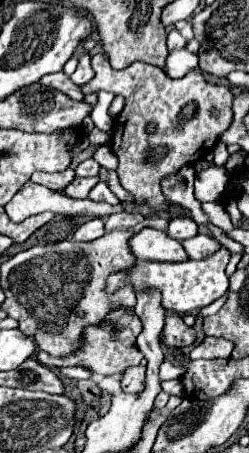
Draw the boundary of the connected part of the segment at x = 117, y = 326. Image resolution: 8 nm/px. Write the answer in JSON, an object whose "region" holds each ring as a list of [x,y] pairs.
{"region":[[[123,308],[111,310],[111,314],[107,318],[103,318],[103,322],[99,322],[95,326],[87,326],[87,330],[83,330],[83,344],[73,354],[69,354],[65,358],[53,358],[47,352],[37,352],[35,358],[41,364],[45,364],[47,368],[61,368],[61,366],[71,366],[71,356],[73,356],[73,366],[83,366],[95,374],[111,376],[111,374],[131,368],[131,366],[139,366],[139,362],[143,358],[141,350],[135,346],[135,338],[139,336],[139,330],[141,330],[141,322],[133,310],[123,310]]]}

